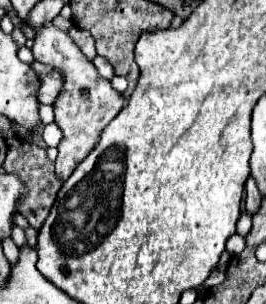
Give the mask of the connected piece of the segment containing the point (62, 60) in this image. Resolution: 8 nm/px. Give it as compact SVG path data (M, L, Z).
M46 26L36 32L34 38L34 58L42 64L48 64L56 68L62 74L62 90L58 98L54 100L54 114L56 124L62 130L62 140L58 144L58 158L56 158L56 176L58 180L68 180L76 164L88 156L88 152L94 148L98 134L104 130L104 126L122 110L126 104L124 94L116 92L110 84L110 80L102 78L94 64L80 52L80 48L70 40L70 36L58 28Z

